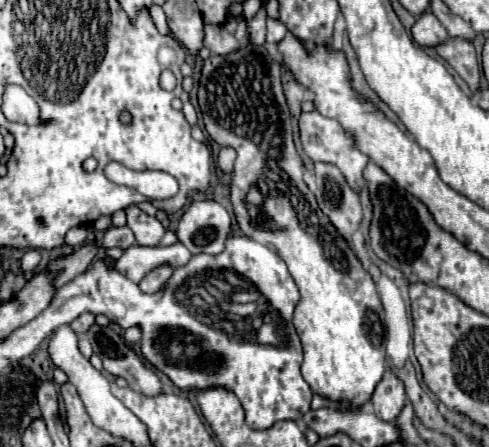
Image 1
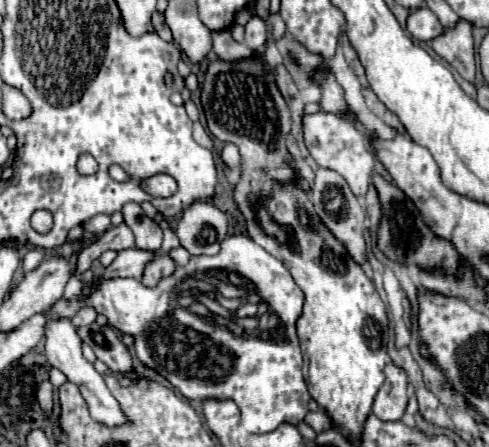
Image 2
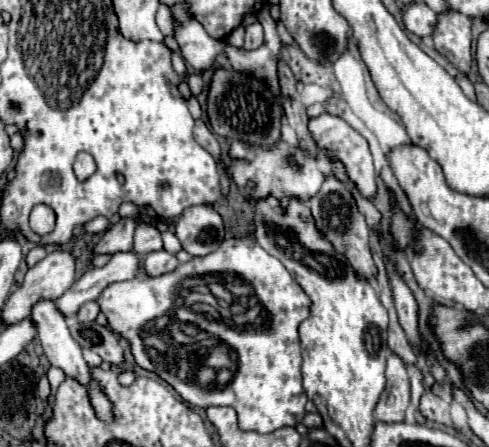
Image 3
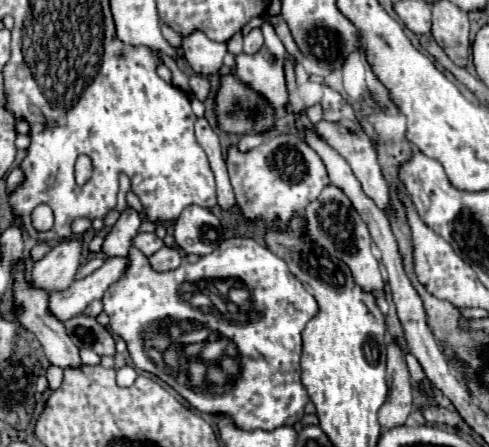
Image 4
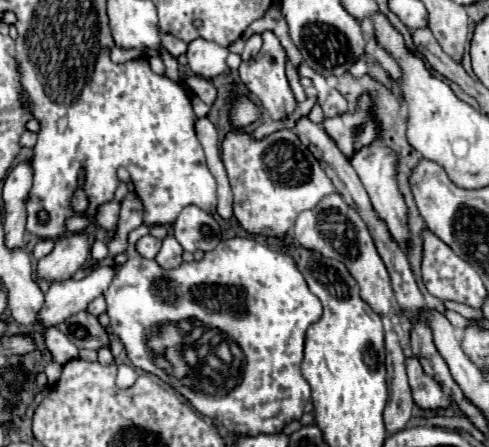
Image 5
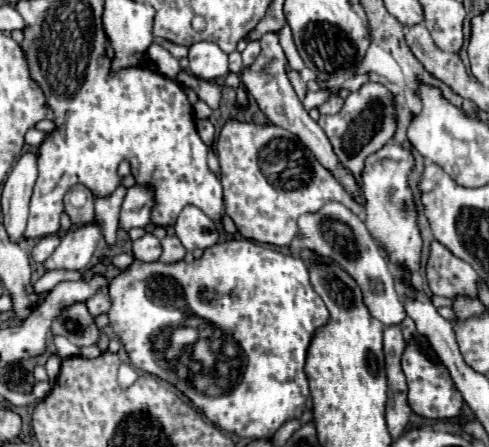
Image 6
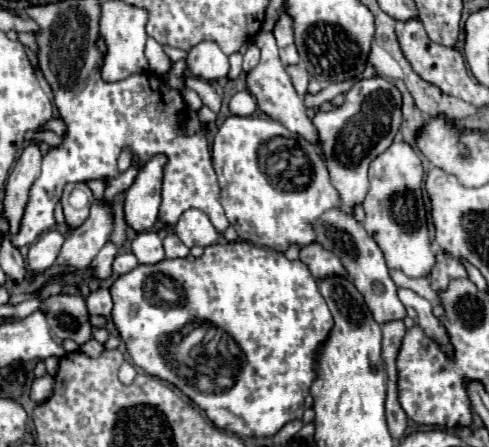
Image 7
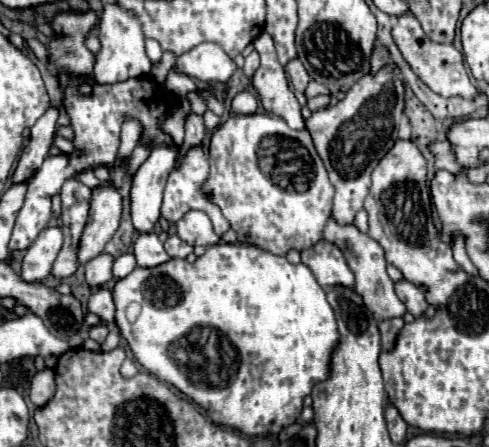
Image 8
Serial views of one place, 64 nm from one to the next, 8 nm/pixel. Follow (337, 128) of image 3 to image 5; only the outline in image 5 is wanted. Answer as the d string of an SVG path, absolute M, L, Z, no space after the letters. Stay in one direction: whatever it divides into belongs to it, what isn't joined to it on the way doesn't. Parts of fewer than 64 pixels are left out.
M368 144L360 150L356 150L350 158L352 168L356 170L358 178L362 180L374 210L378 212L378 216L388 224L388 230L392 232L394 240L404 248L406 240L408 240L408 228L406 228L406 204L404 198L398 190L398 182L396 182L396 152L378 144Z

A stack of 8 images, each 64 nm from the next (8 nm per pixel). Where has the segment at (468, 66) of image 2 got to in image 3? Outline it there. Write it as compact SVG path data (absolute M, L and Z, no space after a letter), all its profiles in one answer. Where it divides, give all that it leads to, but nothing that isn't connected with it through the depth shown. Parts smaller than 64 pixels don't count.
M448 12L448 16L438 18L434 32L434 48L462 74L470 74L472 66L472 36L470 18L460 12Z

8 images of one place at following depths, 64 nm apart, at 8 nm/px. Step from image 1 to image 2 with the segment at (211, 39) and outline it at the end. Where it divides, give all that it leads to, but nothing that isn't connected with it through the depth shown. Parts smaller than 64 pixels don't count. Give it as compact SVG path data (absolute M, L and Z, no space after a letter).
M218 30L218 32L212 32L212 50L218 54L218 58L222 60L240 60L244 56L252 56L254 52L242 44L242 42L236 42L228 30Z

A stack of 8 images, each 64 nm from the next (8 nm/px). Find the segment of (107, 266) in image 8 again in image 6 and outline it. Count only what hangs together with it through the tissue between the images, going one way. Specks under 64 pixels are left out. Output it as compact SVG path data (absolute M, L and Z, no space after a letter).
M118 186L114 190L114 196L110 198L96 198L96 224L102 228L102 234L108 244L116 242L116 230L118 230L118 214L124 200L126 188Z

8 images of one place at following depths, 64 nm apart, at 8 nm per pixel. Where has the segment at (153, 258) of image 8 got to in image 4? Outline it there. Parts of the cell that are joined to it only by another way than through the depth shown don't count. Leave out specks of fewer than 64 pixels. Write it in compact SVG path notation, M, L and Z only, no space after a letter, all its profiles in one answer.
M138 232L134 236L134 246L144 254L144 256L152 256L156 250L160 250L164 246L162 238L158 238L154 232Z

